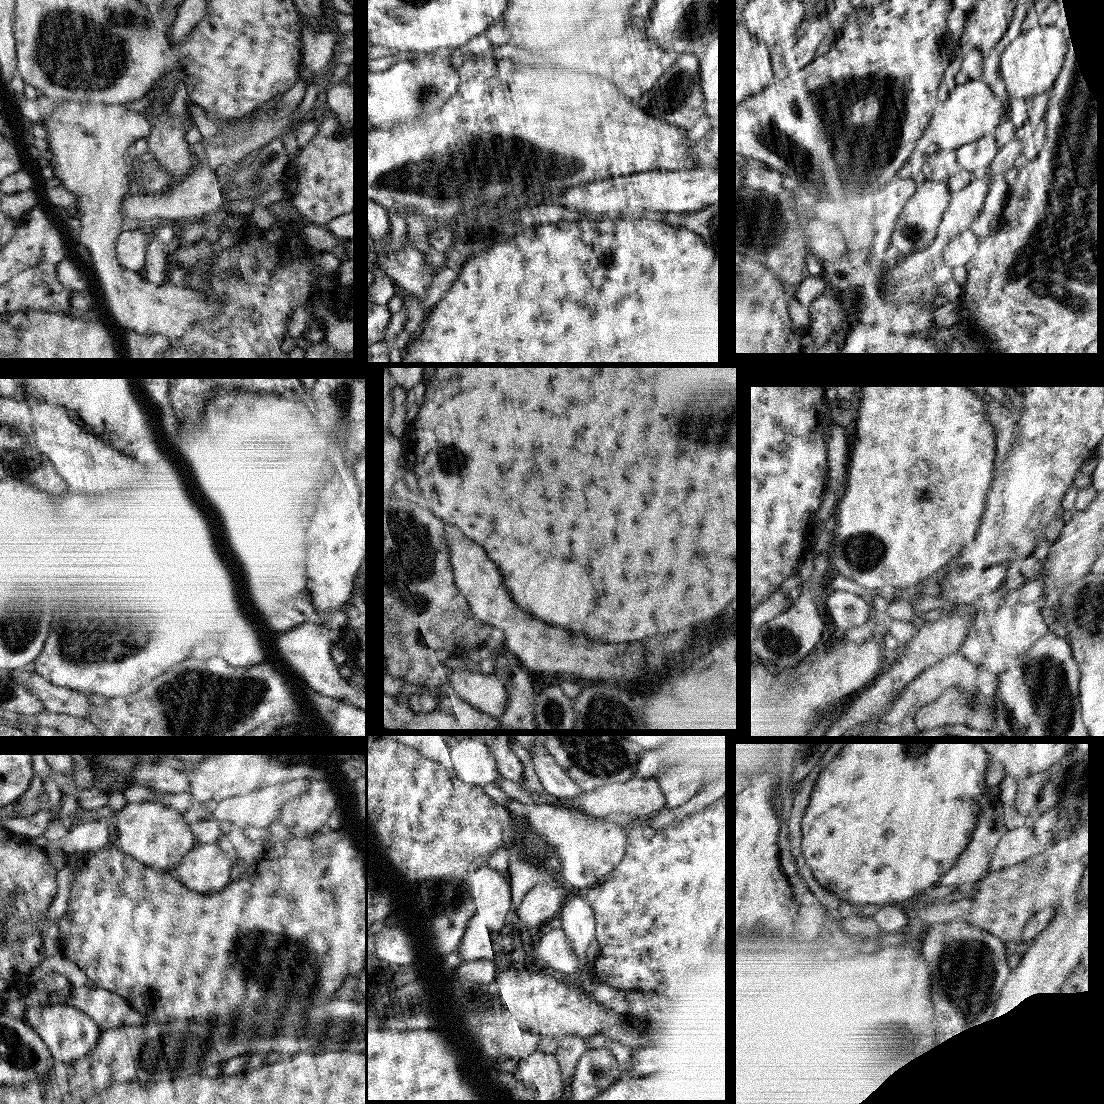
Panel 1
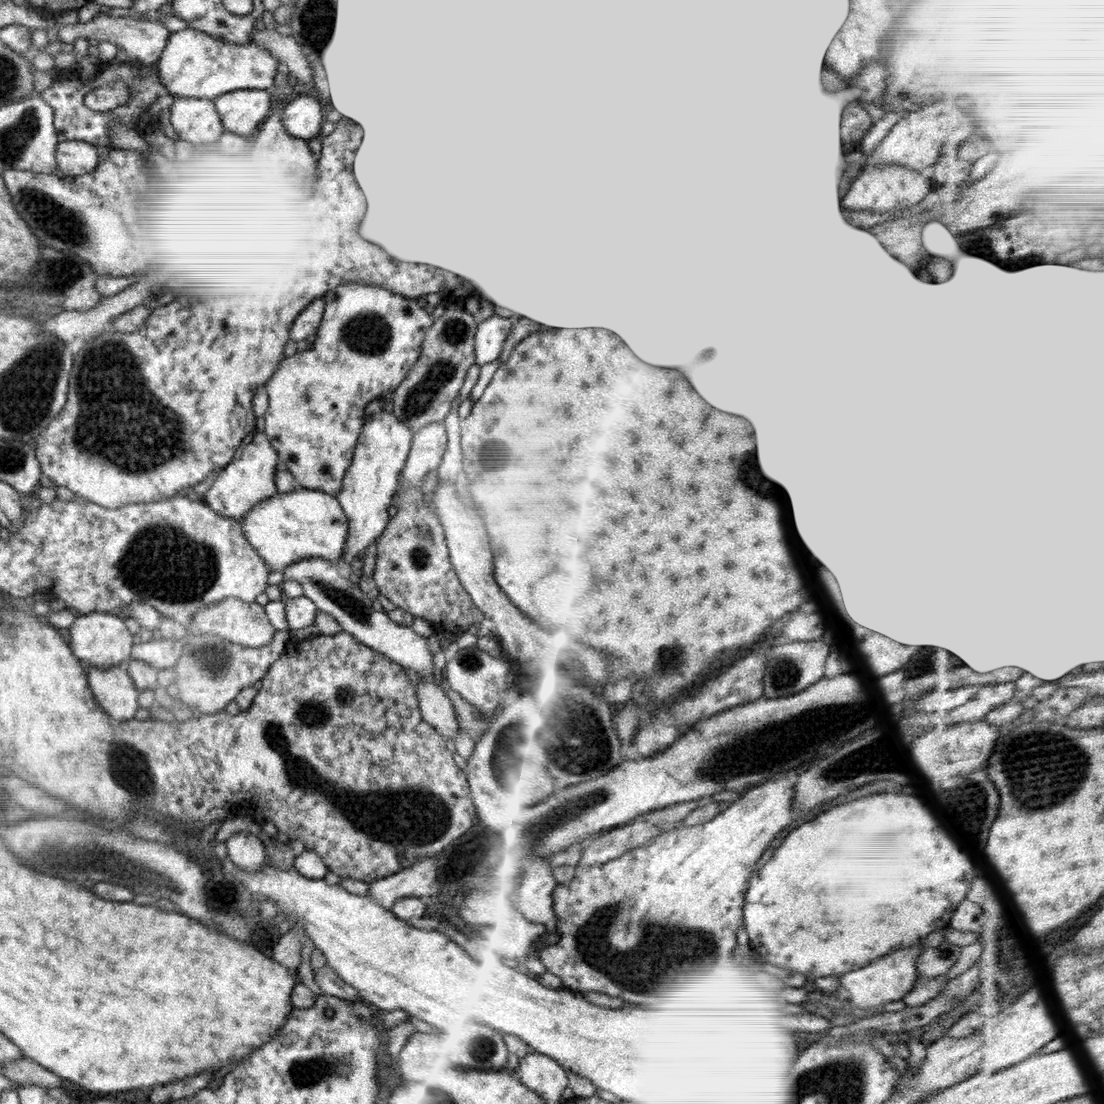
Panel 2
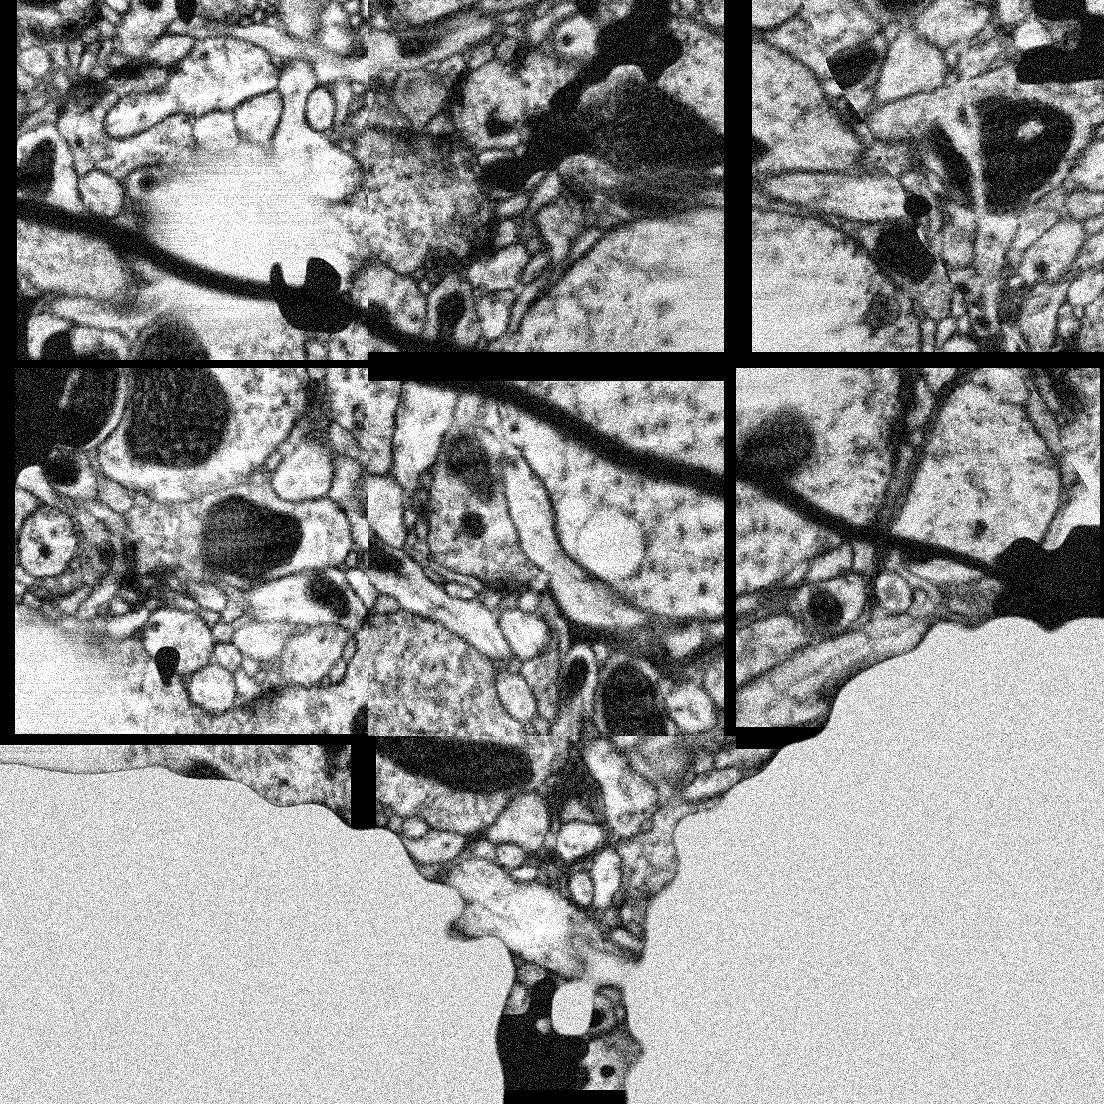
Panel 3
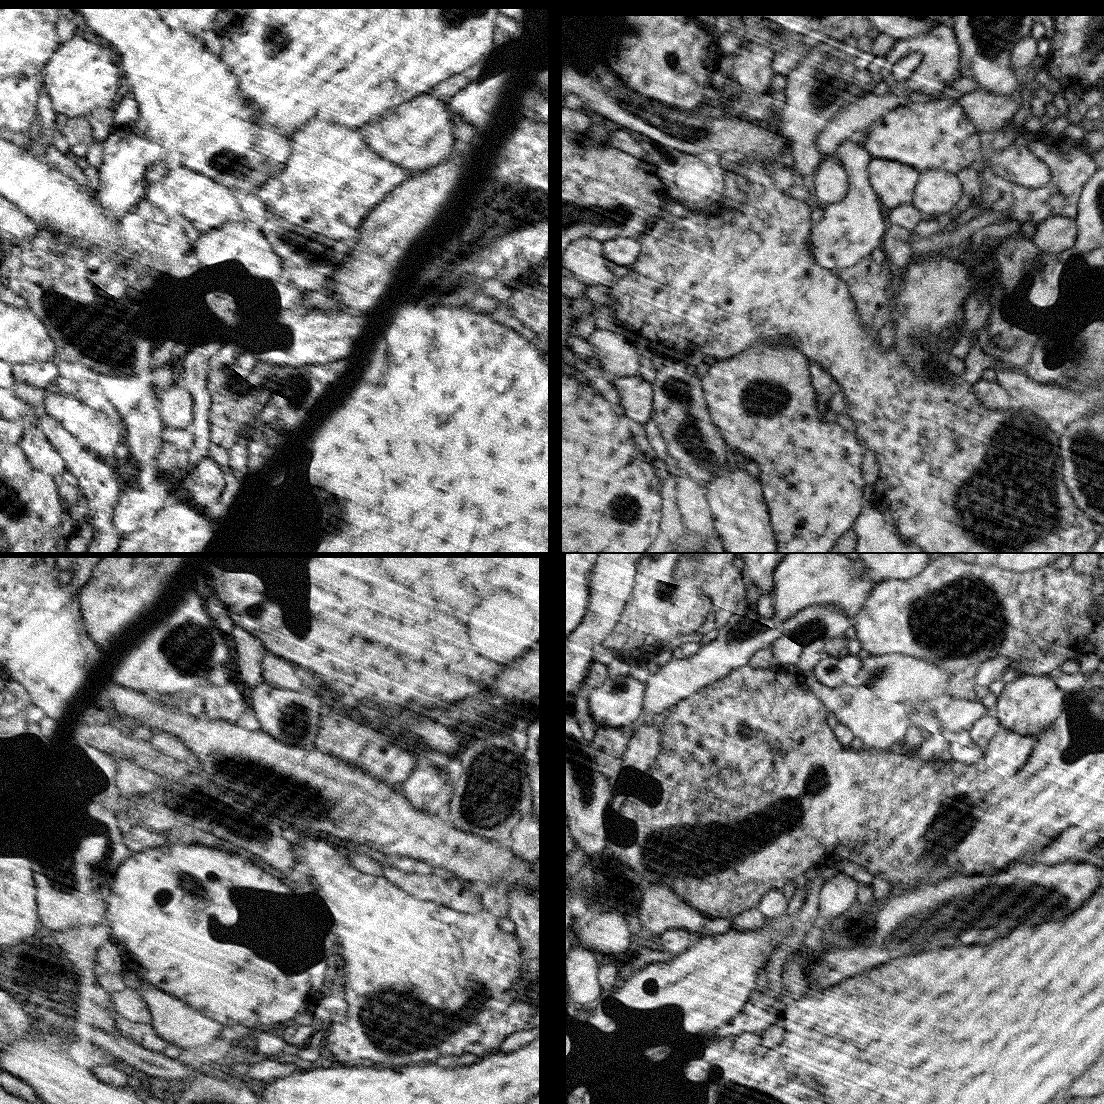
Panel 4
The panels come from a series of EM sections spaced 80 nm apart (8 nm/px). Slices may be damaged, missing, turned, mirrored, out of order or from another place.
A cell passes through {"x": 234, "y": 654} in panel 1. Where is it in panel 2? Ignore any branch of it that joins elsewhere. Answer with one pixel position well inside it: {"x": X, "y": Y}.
{"x": 243, "y": 483}

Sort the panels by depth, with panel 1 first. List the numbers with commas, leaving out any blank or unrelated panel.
1, 3, 4, 2

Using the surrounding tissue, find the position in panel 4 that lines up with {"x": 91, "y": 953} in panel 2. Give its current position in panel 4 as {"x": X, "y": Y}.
{"x": 993, "y": 996}

